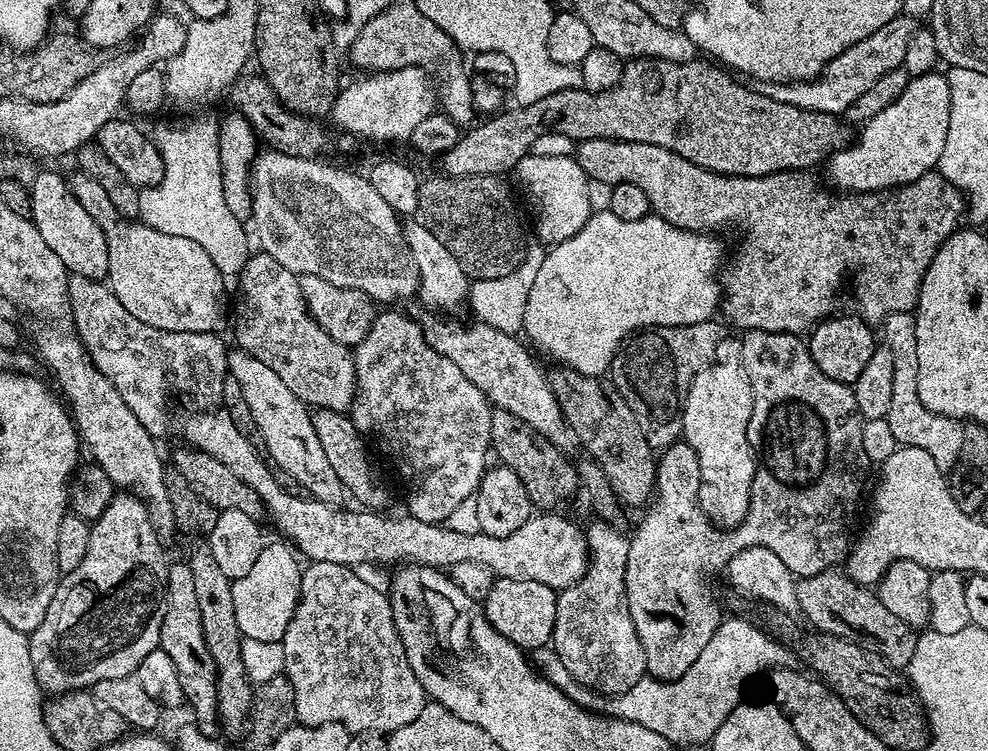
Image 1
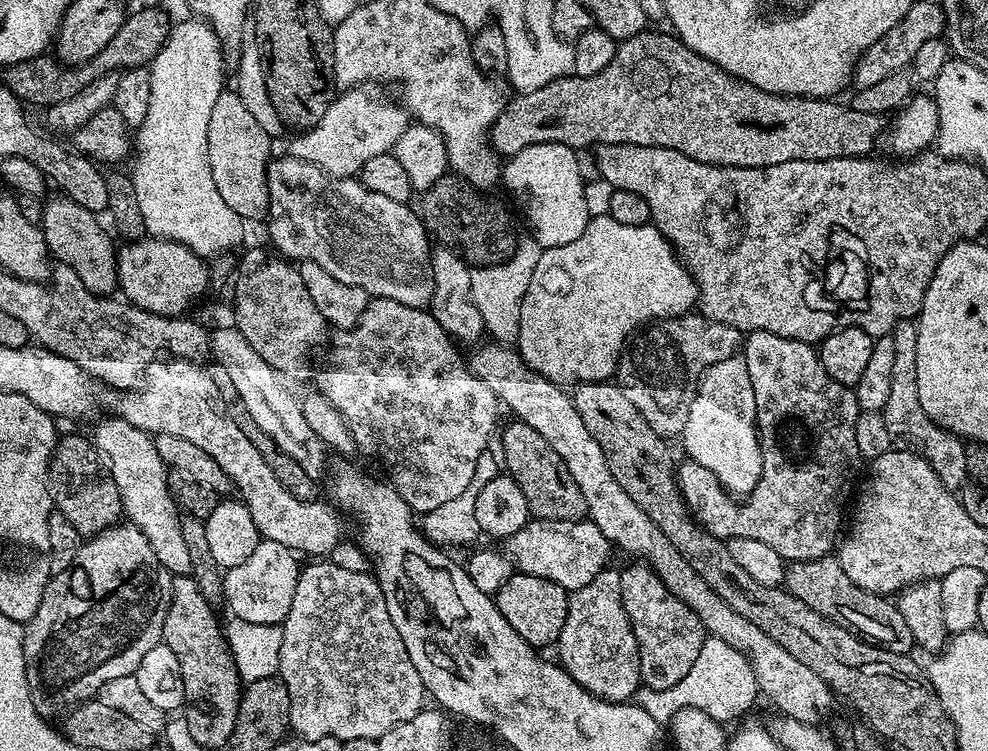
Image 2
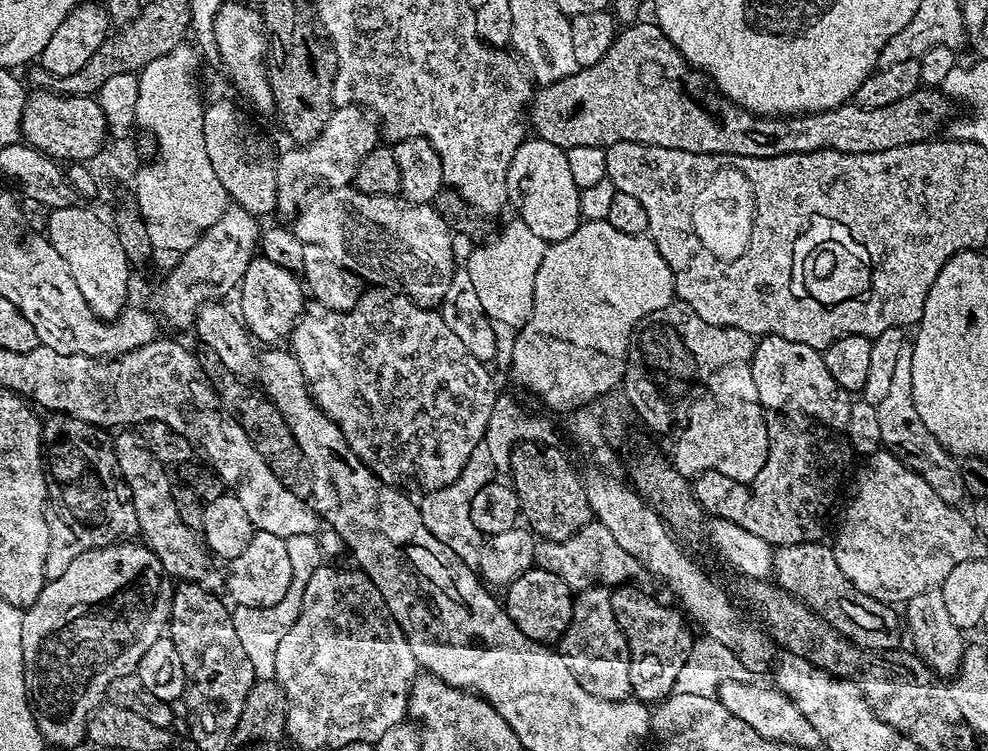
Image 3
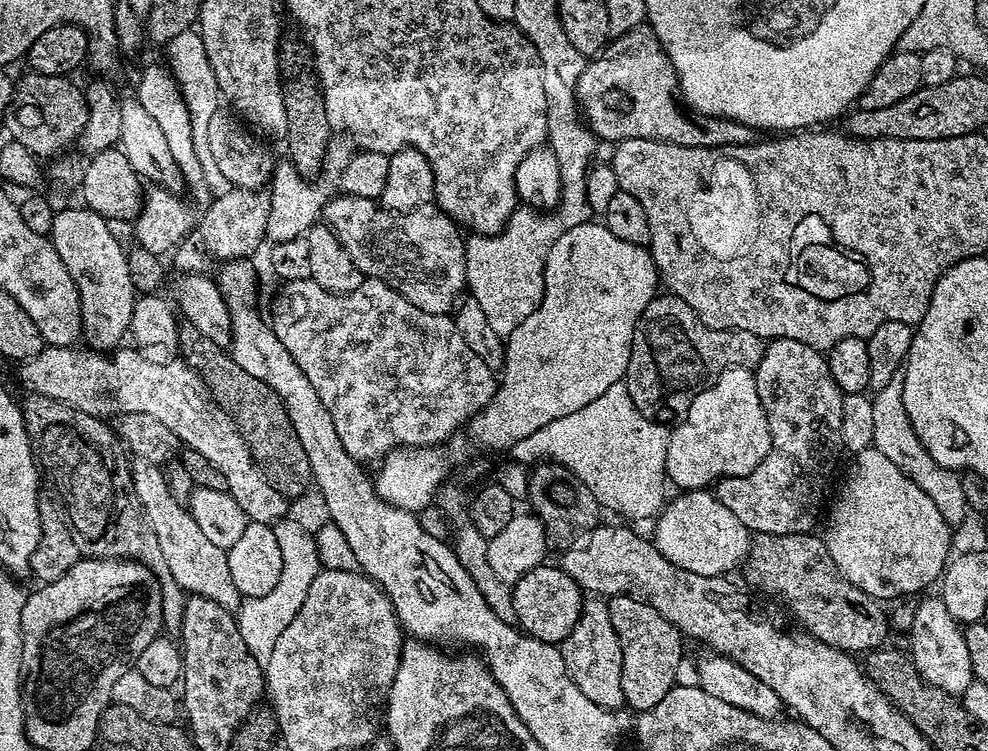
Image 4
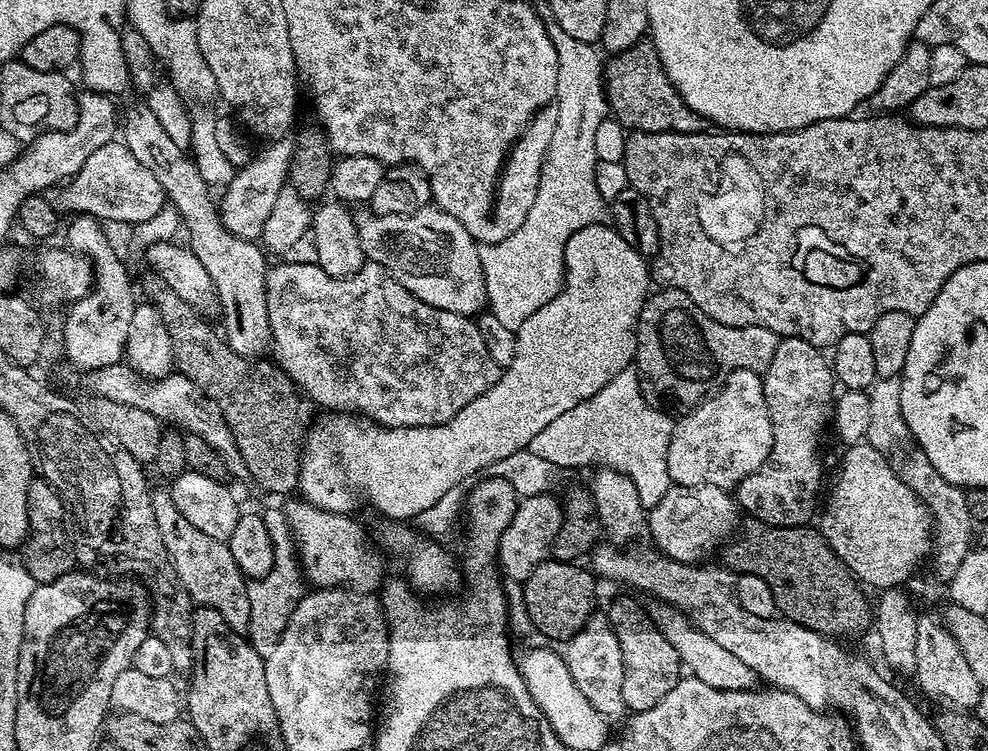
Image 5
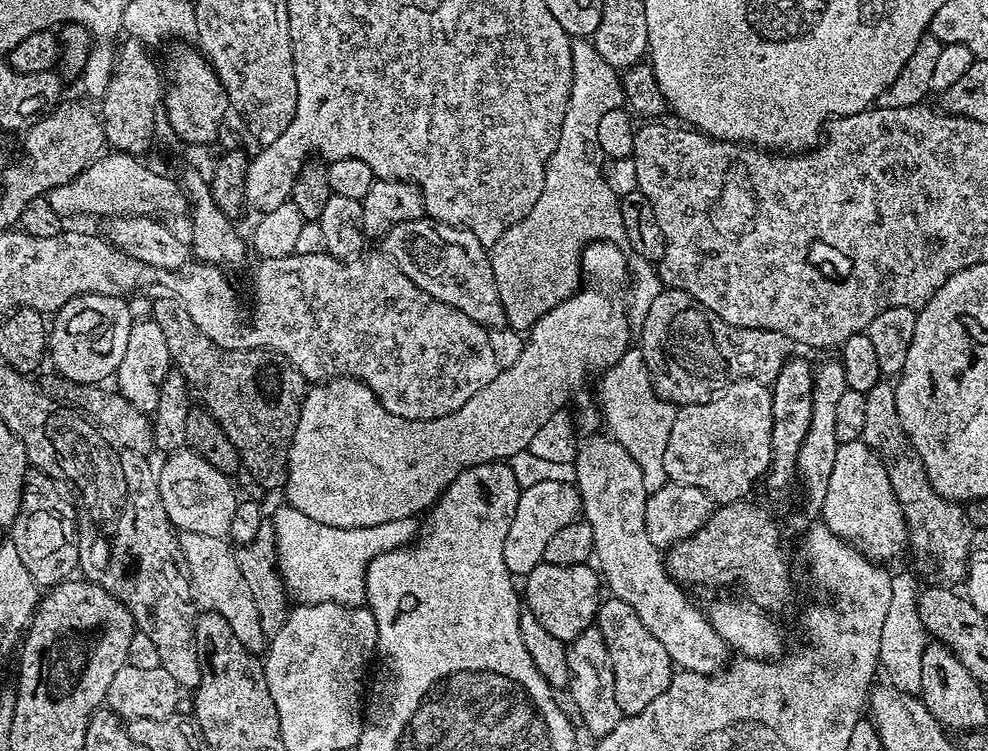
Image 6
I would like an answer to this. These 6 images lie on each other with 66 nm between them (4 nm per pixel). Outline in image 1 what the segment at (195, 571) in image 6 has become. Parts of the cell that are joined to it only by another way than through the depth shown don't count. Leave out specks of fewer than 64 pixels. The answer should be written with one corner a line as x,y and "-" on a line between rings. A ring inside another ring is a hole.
40,336
36,340
36,348
38,356
40,351
41,358
48,363
49,370
56,375
64,390
63,399
70,409
81,441
87,451
88,448
92,451
91,459
107,474
113,486
130,490
132,495
143,500
153,526
161,537
167,538
174,532
176,519
168,497
169,481
164,480
164,464
156,449
157,441
148,433
146,426
134,418
134,410
122,402
122,394
114,390
114,382
92,365
79,336

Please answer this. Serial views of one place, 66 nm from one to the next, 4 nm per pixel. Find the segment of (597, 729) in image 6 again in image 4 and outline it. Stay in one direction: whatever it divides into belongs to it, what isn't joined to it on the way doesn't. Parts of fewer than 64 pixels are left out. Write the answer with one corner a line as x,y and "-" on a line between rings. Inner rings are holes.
585,599
583,614
564,643
559,645
559,649
570,678
578,686
578,690
582,690
586,698
590,698
590,702
598,702
598,706
613,710
625,707
622,690
622,646
618,642
614,622
610,622
608,605
603,599

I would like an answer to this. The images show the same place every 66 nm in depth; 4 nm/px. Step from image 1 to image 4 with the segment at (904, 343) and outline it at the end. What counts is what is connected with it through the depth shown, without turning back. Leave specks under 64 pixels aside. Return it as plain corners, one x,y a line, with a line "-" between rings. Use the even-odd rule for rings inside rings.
903,371
894,374
894,378
890,378
890,382
886,382
886,386
875,389
872,396
872,405
874,406
872,447
882,450
882,454
886,454
886,458
890,458
890,462
894,462
894,466
898,466
898,470
902,470
902,474
906,478
913,480
930,497
934,506
938,506
942,518
946,518
946,522
950,526
957,526
956,524
963,522
964,515
969,515
970,512
966,494
962,494
961,473
946,466
938,466
938,462
934,462
934,458
930,458
926,446
922,446
922,442
906,414
906,402
902,402
903,389

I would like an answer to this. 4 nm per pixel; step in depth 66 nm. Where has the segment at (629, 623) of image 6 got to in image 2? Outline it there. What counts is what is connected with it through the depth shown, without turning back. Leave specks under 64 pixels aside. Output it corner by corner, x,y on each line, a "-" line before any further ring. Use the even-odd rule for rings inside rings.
632,562
628,569
620,572
620,593
622,594
622,606
626,610
626,618
630,618
630,626
636,635
638,650
640,651
640,679
643,687
654,690
670,690
694,666
694,662
701,654
704,641
707,639
707,632
701,626
701,620
680,601
661,582
660,577
643,562

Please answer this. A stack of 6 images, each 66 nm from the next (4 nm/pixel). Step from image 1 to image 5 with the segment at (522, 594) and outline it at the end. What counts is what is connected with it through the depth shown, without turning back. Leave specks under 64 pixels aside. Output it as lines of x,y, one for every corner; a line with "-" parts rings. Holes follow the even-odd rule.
549,558
523,581
526,610
530,610
530,619
534,626
538,626
538,630
542,630
545,641
566,642
574,634
578,634
578,630
582,630
584,623
594,615
595,608
592,607
596,604
598,580
587,567
580,567
584,566

